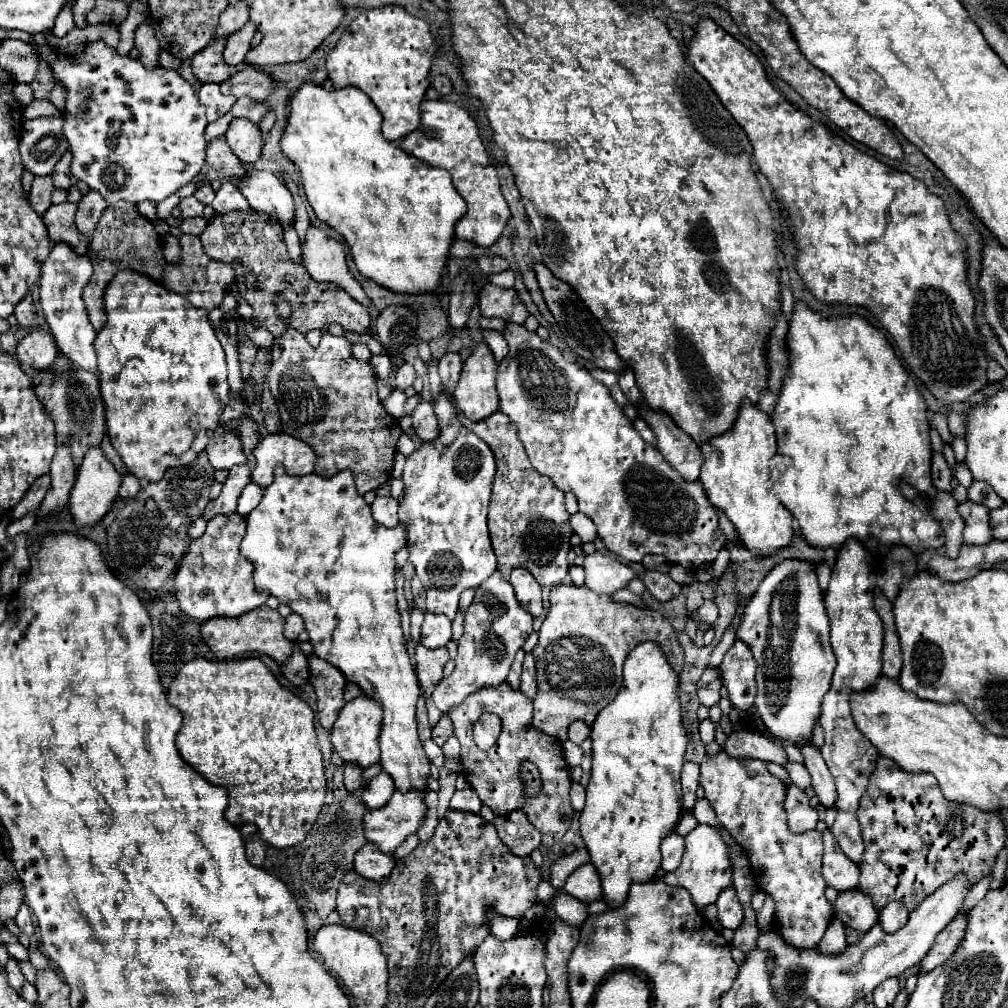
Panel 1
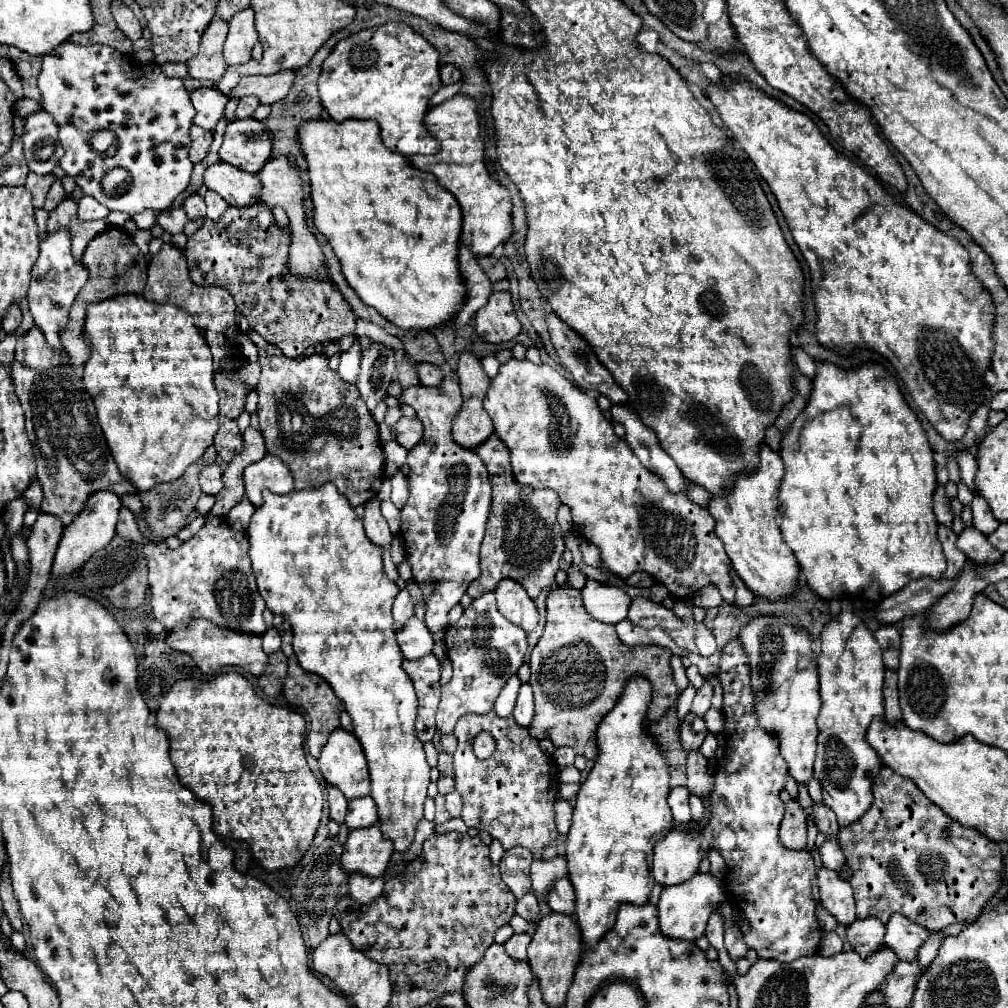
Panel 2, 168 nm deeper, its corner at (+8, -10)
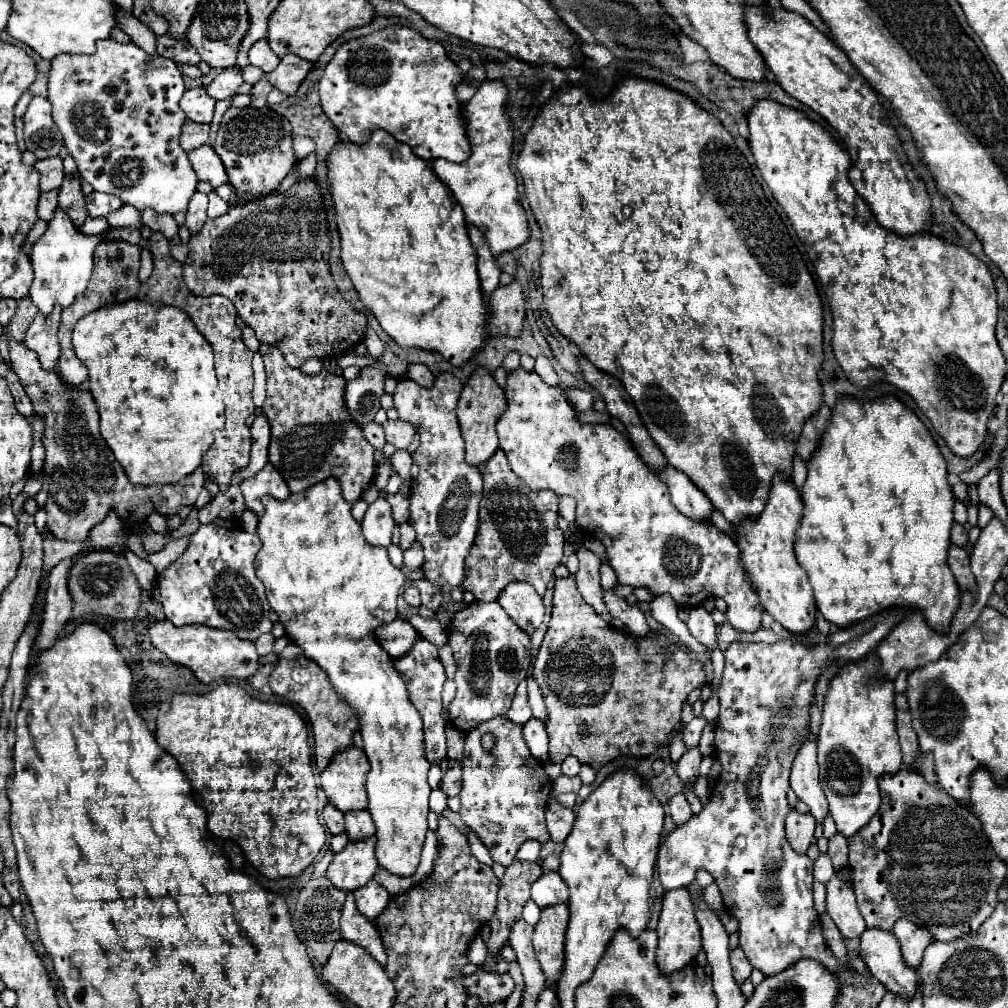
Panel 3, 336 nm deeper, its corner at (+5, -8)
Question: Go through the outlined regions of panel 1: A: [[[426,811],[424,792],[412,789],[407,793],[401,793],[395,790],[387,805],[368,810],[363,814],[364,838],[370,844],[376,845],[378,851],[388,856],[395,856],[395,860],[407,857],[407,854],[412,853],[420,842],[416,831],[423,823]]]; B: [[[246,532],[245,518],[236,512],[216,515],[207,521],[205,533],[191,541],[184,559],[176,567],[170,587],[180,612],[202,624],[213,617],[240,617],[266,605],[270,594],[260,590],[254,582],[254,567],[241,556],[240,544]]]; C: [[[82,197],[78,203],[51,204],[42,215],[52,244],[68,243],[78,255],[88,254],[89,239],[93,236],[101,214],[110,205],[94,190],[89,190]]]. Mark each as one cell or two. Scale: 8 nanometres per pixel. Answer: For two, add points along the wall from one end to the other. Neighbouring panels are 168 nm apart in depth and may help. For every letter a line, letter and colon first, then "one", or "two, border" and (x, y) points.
A: two, border (415, 834), (409, 834), (398, 845), (393, 853), (394, 855)
B: one
C: two, border (78, 203), (74, 223), (88, 239)

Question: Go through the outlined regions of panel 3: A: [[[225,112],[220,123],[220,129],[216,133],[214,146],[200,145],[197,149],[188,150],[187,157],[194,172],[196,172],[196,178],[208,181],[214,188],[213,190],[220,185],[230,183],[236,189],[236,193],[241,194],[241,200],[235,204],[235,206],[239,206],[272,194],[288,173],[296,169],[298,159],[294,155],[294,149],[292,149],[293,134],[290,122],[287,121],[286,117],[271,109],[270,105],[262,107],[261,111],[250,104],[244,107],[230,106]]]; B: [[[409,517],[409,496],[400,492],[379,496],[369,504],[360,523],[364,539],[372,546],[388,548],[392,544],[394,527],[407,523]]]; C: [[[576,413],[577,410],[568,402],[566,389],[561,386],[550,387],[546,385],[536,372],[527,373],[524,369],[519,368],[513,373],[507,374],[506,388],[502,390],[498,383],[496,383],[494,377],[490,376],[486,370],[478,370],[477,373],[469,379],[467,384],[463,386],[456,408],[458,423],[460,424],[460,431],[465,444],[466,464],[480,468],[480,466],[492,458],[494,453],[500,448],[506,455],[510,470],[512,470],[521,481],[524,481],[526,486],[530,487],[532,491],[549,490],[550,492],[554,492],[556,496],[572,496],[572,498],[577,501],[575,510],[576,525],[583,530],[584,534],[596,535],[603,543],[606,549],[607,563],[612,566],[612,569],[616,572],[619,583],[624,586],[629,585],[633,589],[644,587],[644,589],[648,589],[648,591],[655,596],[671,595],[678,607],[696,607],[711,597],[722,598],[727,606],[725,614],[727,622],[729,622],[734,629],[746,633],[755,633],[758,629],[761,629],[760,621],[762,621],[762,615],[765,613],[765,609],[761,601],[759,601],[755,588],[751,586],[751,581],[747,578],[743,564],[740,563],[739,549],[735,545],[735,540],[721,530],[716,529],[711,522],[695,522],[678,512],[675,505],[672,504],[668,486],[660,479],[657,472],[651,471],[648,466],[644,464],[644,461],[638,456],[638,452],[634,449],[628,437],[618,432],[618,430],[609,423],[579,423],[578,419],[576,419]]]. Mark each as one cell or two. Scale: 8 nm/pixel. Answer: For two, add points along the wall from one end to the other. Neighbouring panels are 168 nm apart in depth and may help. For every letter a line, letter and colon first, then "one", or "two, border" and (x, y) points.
A: two, border (213, 147), (213, 151), (224, 166), (228, 182)
B: two, border (385, 497), (390, 506), (393, 521), (396, 524)
C: two, border (504, 390), (506, 407), (495, 424), (499, 447)

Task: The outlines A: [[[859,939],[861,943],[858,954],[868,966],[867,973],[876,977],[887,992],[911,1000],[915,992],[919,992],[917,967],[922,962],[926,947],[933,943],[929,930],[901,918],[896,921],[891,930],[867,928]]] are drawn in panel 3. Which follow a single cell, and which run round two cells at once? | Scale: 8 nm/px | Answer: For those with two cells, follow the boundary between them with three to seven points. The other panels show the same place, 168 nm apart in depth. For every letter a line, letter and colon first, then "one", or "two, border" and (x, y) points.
A: two, border (891, 929), (898, 942), (902, 959), (916, 970)

